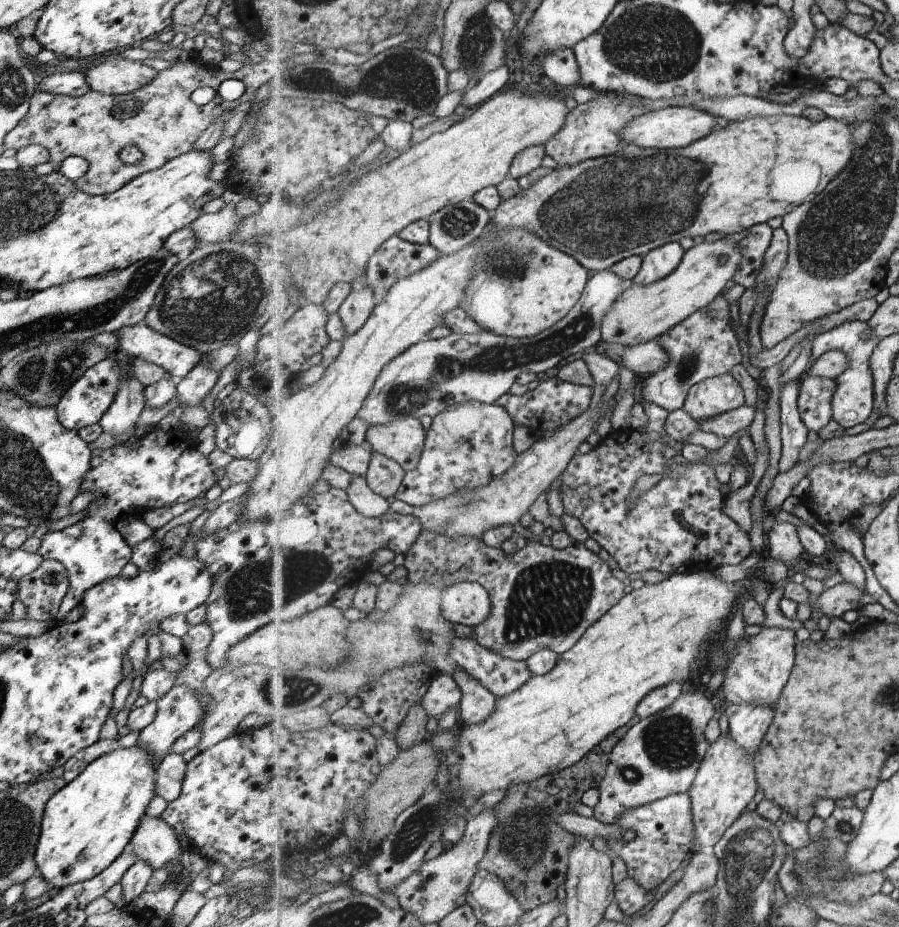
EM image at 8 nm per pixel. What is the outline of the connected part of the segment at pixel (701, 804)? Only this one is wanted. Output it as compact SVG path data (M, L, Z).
M729 732L722 735L710 746L696 782L693 782L688 793L692 799L693 822L696 827L694 853L713 851L737 818L740 818L747 806L753 802L756 791L759 790L757 786L756 766L753 759L749 758L749 752L739 746Z

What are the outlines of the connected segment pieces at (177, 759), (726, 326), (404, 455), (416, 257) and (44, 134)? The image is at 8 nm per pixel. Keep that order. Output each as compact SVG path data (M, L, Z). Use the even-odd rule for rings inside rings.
M168 753L155 769L155 795L165 802L179 796L186 763L179 754Z
M723 294L707 308L697 310L697 313L691 314L683 323L673 326L673 329L658 340L669 356L669 364L640 384L641 397L659 404L671 413L684 409L689 392L699 382L731 373L748 356L748 353L741 352L741 340L733 326L729 300Z
M404 416L385 426L370 426L366 441L373 451L397 460L409 473L420 465L427 438L428 432L419 418Z
M395 236L369 262L367 282L379 302L387 296L395 282L413 276L437 261L442 254L432 244L413 244Z
M259 55L258 58L250 63L247 62L243 68L239 68L235 72L219 72L217 68L206 65L199 59L187 60L187 62L173 62L165 70L156 72L156 76L151 78L145 86L141 86L138 90L133 90L125 95L103 95L96 91L88 91L79 97L71 96L53 96L41 90L34 90L33 96L29 98L29 108L27 114L15 124L15 128L11 128L5 138L3 138L3 149L11 150L21 149L22 147L37 144L44 147L49 152L49 160L55 166L55 169L61 164L65 158L69 156L77 156L83 158L87 162L88 169L81 178L75 180L77 190L89 195L105 195L117 191L133 178L161 168L165 162L169 162L173 158L181 154L191 151L193 142L211 125L214 120L222 114L223 111L229 111L239 103L253 103L260 97L261 90L269 80L275 80L276 77L282 77L283 80L288 76L289 67L285 64L275 65L266 60L265 57ZM227 79L236 79L243 83L245 87L244 94L236 101L226 102L216 93L204 106L196 106L191 102L190 95L200 87L211 87L216 90L217 87ZM134 146L139 149L143 155L142 160L135 164L123 164L118 158L119 152L127 147Z

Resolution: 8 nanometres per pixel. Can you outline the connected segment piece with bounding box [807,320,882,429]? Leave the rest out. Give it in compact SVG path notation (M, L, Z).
M853 320L845 322L829 332L816 335L812 340L811 355L807 366L812 365L822 354L831 350L845 352L849 356L849 366L837 380L837 392L833 398L833 411L835 420L845 429L857 426L857 424L867 423L869 416L873 414L873 408L876 408L876 388L871 370L871 356L875 348L882 342L881 338L873 332L867 321Z

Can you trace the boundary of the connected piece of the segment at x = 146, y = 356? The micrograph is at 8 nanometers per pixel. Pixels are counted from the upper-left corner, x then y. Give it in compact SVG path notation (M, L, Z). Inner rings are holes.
M143 322L138 324L131 324L131 326L125 326L119 328L113 332L117 336L116 350L124 352L125 355L131 358L138 358L149 363L153 363L159 368L163 368L167 374L170 375L175 381L184 378L198 363L200 355L197 350L184 346L171 338L167 338L163 334L158 334L148 328Z

